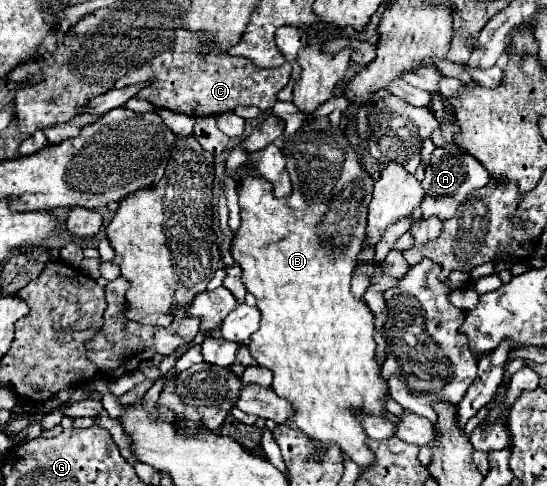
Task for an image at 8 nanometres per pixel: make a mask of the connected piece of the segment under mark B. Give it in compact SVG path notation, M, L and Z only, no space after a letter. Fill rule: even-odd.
M309 116L303 126L293 134L293 136L285 136L283 144L281 144L281 152L285 152L287 158L287 170L291 176L291 184L293 184L293 192L287 198L275 198L273 196L273 186L267 180L261 180L261 176L245 176L245 180L239 180L237 184L237 194L239 194L239 206L241 206L241 226L235 232L233 240L231 240L231 256L235 258L235 262L241 266L243 270L243 284L247 288L247 292L251 292L257 298L257 308L261 312L261 326L259 330L251 336L251 356L257 360L259 366L267 368L273 372L273 390L277 396L289 400L295 406L295 416L291 418L291 424L297 426L301 432L305 432L307 436L311 436L313 440L319 442L335 442L339 444L341 452L351 458L353 462L357 462L361 468L369 468L375 460L369 448L365 448L365 430L359 424L359 420L353 416L351 408L361 408L367 414L375 414L375 416L385 416L385 396L387 396L387 384L381 378L381 366L375 362L375 340L373 340L373 328L375 328L375 316L369 310L369 306L365 304L365 300L359 300L351 294L351 272L357 266L357 254L361 250L363 238L365 238L365 228L367 228L367 206L371 200L371 190L373 190L373 178L365 172L365 168L361 166L361 160L357 156L357 152L351 146L343 146L337 142L339 138L339 128L333 128L327 116Z

